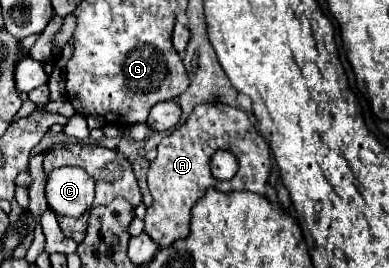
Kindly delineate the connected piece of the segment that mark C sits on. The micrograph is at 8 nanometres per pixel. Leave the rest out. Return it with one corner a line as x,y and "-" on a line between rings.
77,166
55,168
47,176
47,206
59,216
79,218
93,206
95,198
95,180

